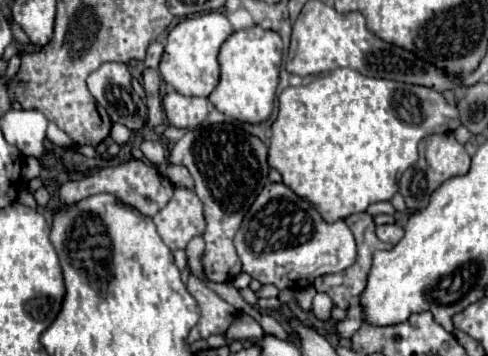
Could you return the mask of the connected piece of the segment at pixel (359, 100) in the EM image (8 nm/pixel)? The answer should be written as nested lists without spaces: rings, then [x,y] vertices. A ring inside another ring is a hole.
[[[350,67],[308,75],[298,87],[284,89],[278,103],[280,109],[272,123],[268,163],[278,169],[282,181],[296,195],[308,199],[328,223],[346,219],[352,213],[362,213],[370,203],[390,201],[398,191],[400,175],[418,159],[420,139],[434,133],[452,133],[460,127],[456,105],[448,105],[442,93],[420,85],[364,77]]]

